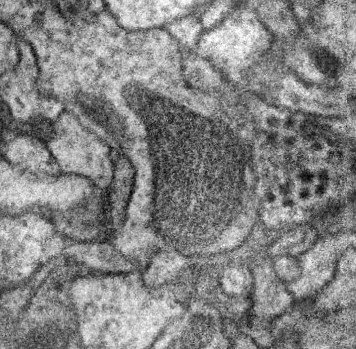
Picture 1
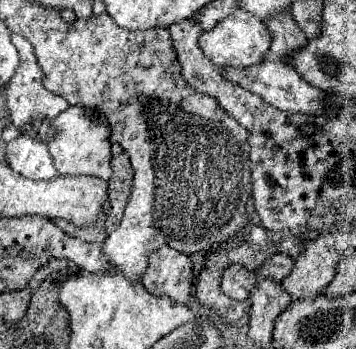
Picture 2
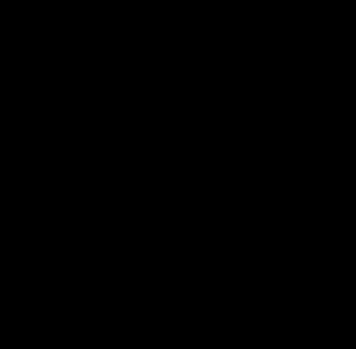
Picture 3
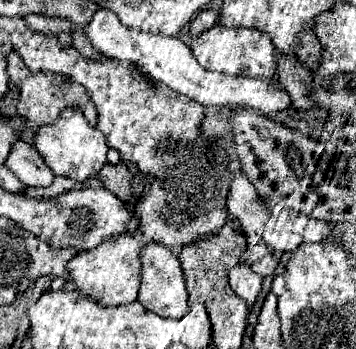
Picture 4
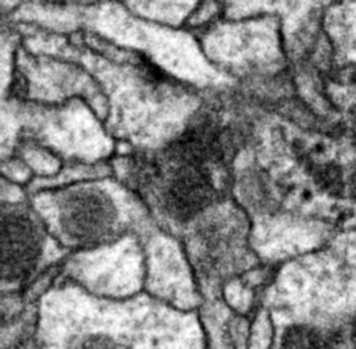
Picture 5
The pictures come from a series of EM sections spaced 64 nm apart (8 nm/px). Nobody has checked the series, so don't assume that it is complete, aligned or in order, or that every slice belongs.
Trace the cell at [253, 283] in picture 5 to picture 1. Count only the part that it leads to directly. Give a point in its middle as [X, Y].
[287, 268]

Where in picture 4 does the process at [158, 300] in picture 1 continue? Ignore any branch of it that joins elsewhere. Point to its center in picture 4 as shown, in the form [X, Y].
[77, 342]

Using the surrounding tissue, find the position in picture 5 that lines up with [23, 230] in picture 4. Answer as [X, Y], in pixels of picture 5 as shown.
[30, 221]

